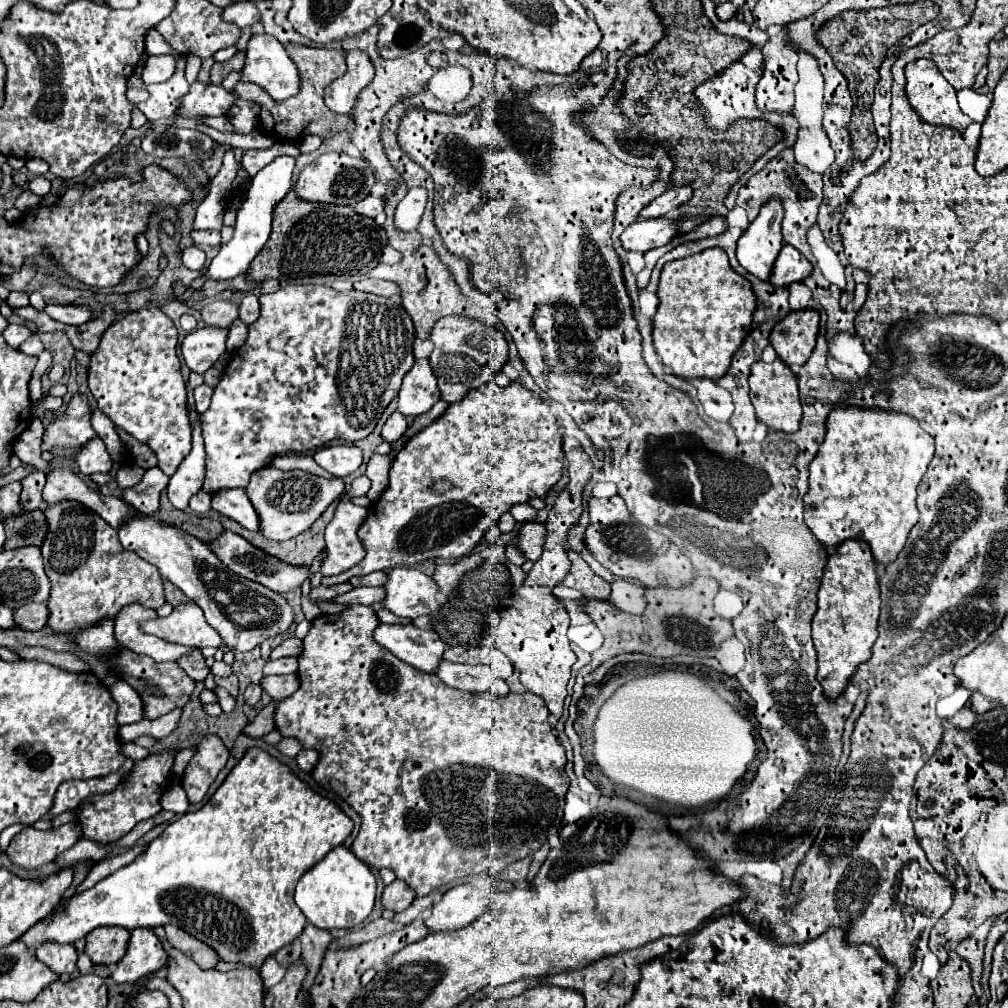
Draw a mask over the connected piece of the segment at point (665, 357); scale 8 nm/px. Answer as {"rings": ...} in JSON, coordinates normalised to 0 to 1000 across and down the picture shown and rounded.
{"rings":[[[708,245],[661,261],[655,273],[653,297],[655,303],[647,316],[647,334],[657,360],[679,376],[702,374],[712,378],[744,330],[746,311],[750,307],[746,281],[724,265],[720,249]]]}

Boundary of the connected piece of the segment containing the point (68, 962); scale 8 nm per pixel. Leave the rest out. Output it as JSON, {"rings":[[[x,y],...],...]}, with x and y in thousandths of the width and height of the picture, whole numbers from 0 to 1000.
{"rings":[[[46,934],[36,941],[36,949],[40,953],[44,953],[50,961],[54,961],[58,967],[65,969],[65,967],[73,965],[77,945],[75,945],[73,938],[62,938],[62,936]]]}

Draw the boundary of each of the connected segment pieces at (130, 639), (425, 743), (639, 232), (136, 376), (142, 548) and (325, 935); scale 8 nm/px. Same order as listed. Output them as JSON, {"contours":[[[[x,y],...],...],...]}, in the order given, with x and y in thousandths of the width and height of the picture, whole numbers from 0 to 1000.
{"contours":[[[[129,598],[129,600],[121,602],[113,614],[115,616],[113,628],[117,632],[117,638],[133,648],[147,650],[153,656],[177,656],[181,650],[187,650],[188,646],[192,646],[190,642],[165,638],[153,630],[141,628],[137,624],[137,620],[139,620],[139,616],[145,616],[149,612],[155,612],[155,606],[139,600],[139,598]]],[[[345,600],[343,606],[333,610],[319,608],[310,616],[306,630],[302,632],[302,646],[296,652],[296,672],[298,684],[282,693],[274,703],[274,721],[280,725],[282,731],[294,731],[300,737],[300,743],[315,743],[317,755],[312,761],[312,773],[335,787],[341,795],[345,795],[359,811],[359,820],[355,830],[351,832],[349,846],[365,858],[375,862],[385,860],[399,872],[407,882],[411,882],[413,890],[421,890],[427,884],[464,868],[472,866],[496,866],[506,856],[520,852],[522,848],[532,846],[542,834],[548,824],[552,824],[558,816],[558,803],[560,803],[560,789],[563,785],[563,771],[560,767],[562,747],[560,741],[554,737],[548,721],[544,717],[544,701],[538,691],[530,688],[504,688],[502,691],[488,691],[486,688],[450,688],[438,680],[438,676],[429,668],[419,668],[409,660],[403,660],[395,652],[391,652],[385,644],[371,638],[371,624],[375,622],[373,606],[365,600]]],[[[651,215],[651,217],[633,217],[629,219],[615,235],[619,247],[623,249],[637,249],[657,245],[667,235],[671,235],[673,229],[673,217],[669,215]]],[[[147,303],[135,311],[125,313],[117,318],[117,322],[110,322],[102,331],[97,348],[91,352],[89,358],[89,388],[97,398],[97,406],[103,408],[109,418],[123,426],[127,432],[137,436],[139,439],[147,441],[157,455],[157,463],[171,471],[177,465],[179,457],[188,449],[190,441],[190,424],[185,406],[185,382],[179,372],[179,358],[175,352],[177,344],[177,330],[173,320],[153,303]]],[[[135,513],[117,527],[125,545],[139,549],[141,555],[155,561],[159,570],[171,576],[183,590],[200,602],[204,616],[218,628],[220,636],[232,646],[248,646],[266,632],[284,628],[292,616],[286,596],[248,574],[226,566],[226,563],[192,531],[159,519],[155,513]]],[[[304,918],[300,928],[298,928],[298,934],[300,934],[302,955],[306,959],[306,969],[302,973],[302,979],[308,981],[310,975],[312,975],[312,969],[313,969],[313,965],[317,961],[317,955],[319,955],[319,949],[323,945],[323,939],[329,934],[329,928],[323,922],[315,922],[312,918]]]]}

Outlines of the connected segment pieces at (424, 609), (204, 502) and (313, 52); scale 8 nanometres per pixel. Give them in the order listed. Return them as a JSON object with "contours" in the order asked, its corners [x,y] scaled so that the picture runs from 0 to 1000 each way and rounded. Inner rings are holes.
{"contours":[[[[391,563],[385,566],[381,602],[397,612],[433,610],[437,606],[437,584],[433,576],[409,563]]],[[[196,487],[190,493],[192,495],[188,495],[188,505],[194,507],[195,511],[201,511],[209,505],[209,491],[204,487]]],[[[284,43],[284,51],[288,51],[288,59],[294,63],[296,72],[298,72],[298,90],[292,96],[286,96],[284,100],[270,100],[268,94],[252,84],[252,82],[242,82],[236,80],[232,90],[236,96],[244,100],[252,100],[258,104],[258,114],[256,114],[256,128],[260,132],[270,134],[272,138],[280,142],[296,142],[304,134],[315,134],[319,140],[325,136],[345,128],[347,122],[351,122],[351,116],[333,116],[323,104],[321,104],[321,86],[331,80],[333,76],[339,76],[343,72],[343,61],[341,53],[337,49],[323,49],[323,47],[304,47],[304,45],[294,45],[294,43]]]]}

